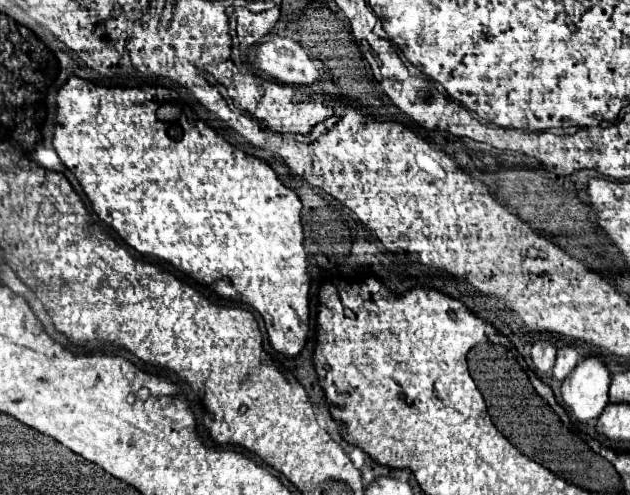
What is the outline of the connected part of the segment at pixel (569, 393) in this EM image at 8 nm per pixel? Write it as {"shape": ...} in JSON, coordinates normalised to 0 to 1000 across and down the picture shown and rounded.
{"shape":[[[932,721],[900,758],[890,778],[897,818],[910,830],[916,851],[929,855],[948,846],[967,814],[970,758],[951,721]]]}

